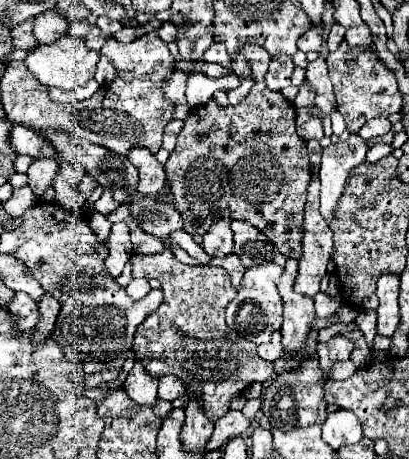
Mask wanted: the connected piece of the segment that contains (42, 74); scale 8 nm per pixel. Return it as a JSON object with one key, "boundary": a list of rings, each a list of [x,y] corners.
{"boundary":[[[63,35],[51,45],[39,45],[35,47],[27,59],[25,65],[27,69],[35,75],[35,79],[47,87],[59,87],[59,89],[75,89],[85,85],[87,81],[93,79],[95,67],[99,61],[99,53],[95,49],[89,49],[83,39],[73,37],[73,35]]]}

